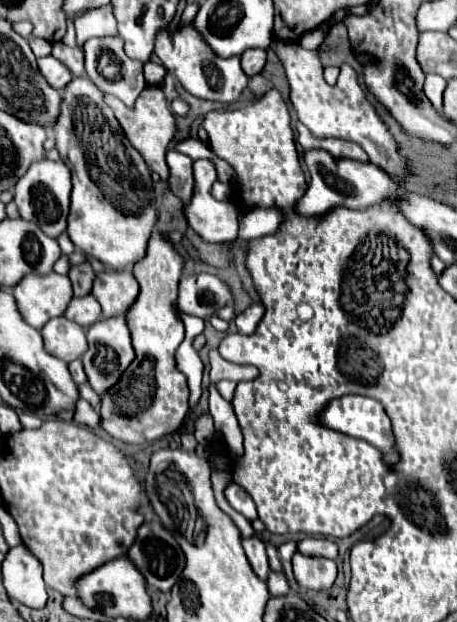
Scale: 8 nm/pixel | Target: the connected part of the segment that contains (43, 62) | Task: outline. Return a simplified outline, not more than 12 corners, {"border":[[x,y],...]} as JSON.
{"border":[[50,55],[38,59],[48,85],[62,91],[72,73]]}

